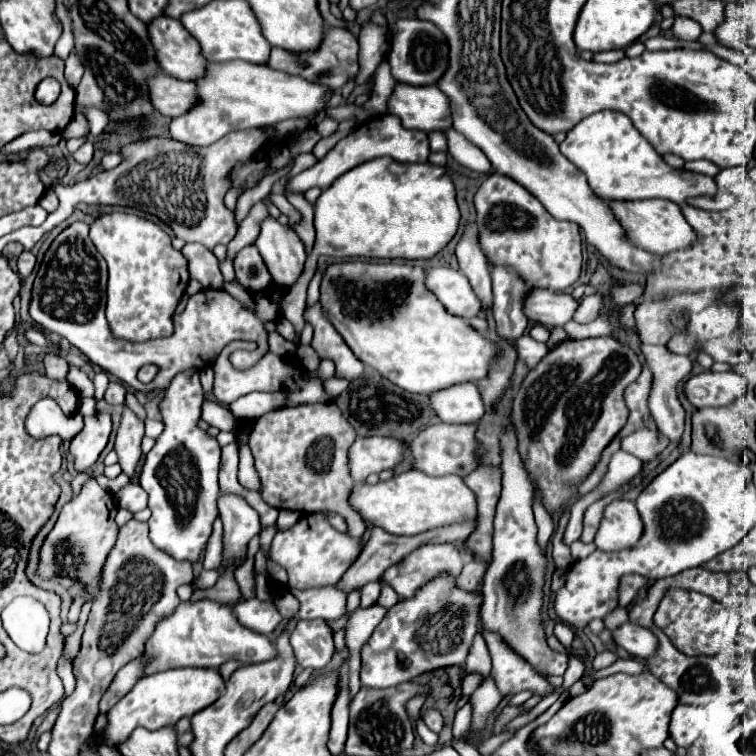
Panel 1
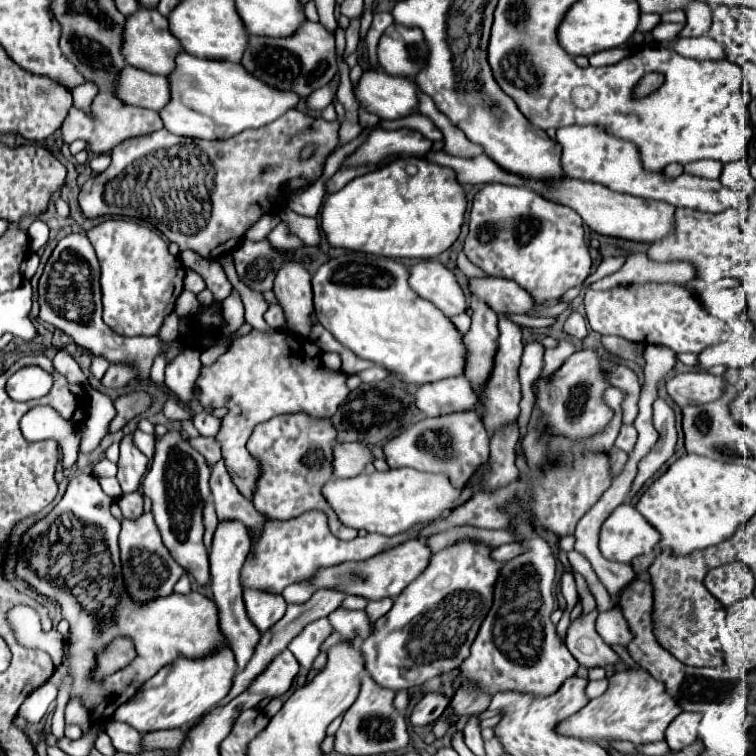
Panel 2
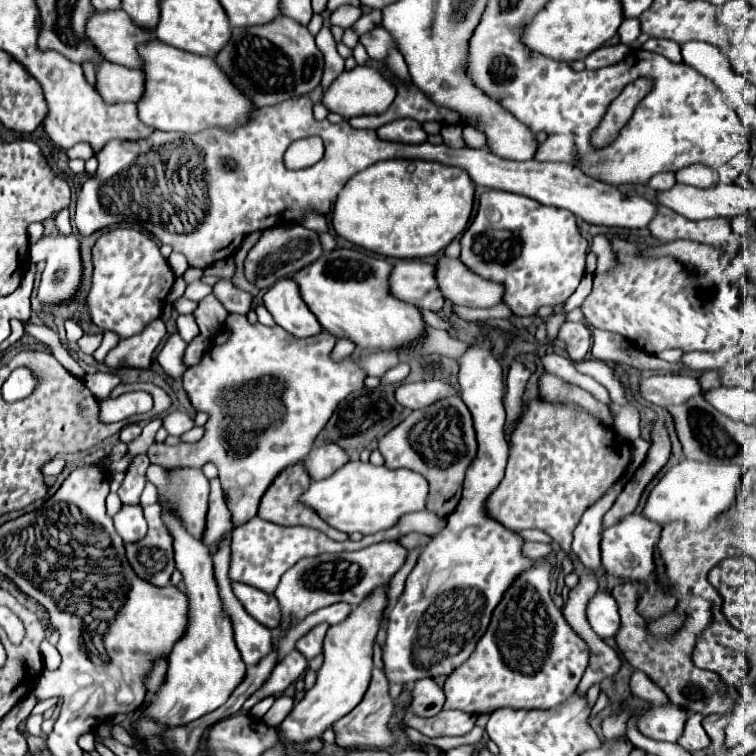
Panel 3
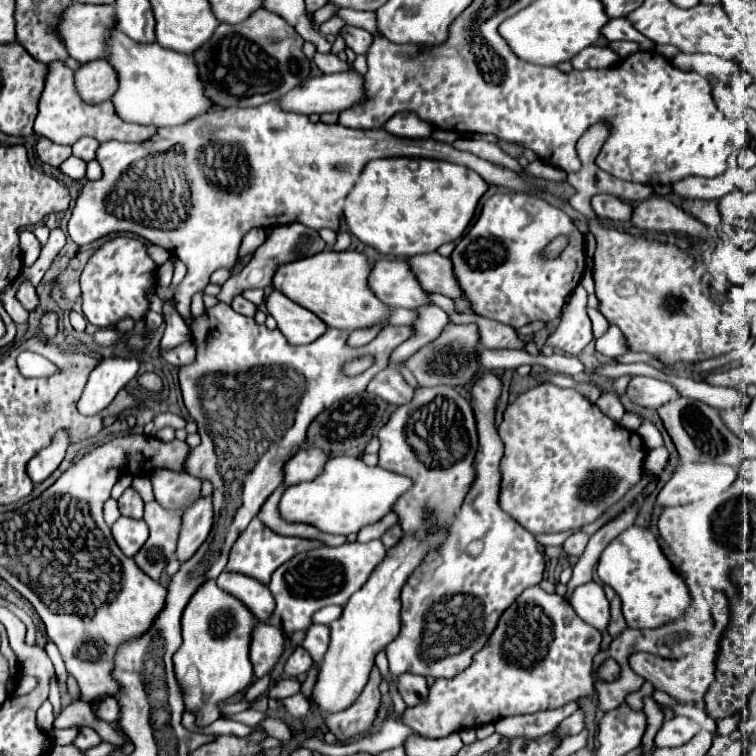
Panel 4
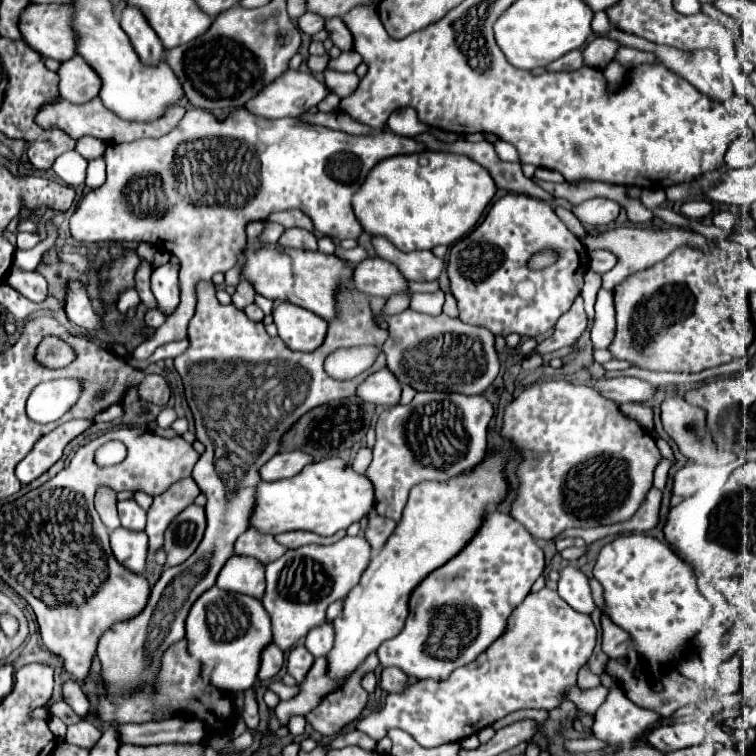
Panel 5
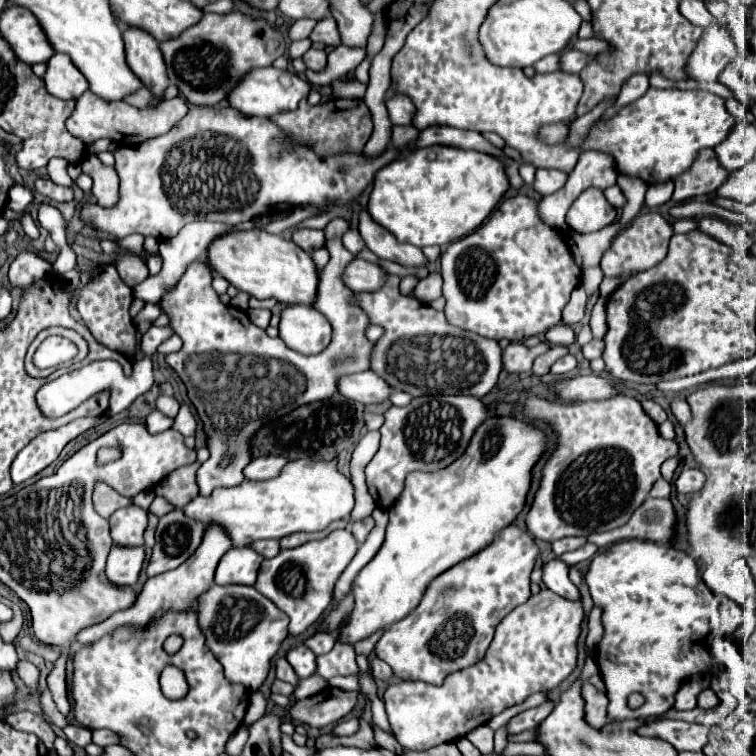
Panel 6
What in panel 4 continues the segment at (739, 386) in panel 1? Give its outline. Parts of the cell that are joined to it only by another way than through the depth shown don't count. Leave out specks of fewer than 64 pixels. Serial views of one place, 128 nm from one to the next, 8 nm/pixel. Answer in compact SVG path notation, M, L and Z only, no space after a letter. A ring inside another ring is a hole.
M634 376L626 386L626 396L630 402L646 408L660 408L668 400L678 396L676 388L664 380L648 378L648 376Z

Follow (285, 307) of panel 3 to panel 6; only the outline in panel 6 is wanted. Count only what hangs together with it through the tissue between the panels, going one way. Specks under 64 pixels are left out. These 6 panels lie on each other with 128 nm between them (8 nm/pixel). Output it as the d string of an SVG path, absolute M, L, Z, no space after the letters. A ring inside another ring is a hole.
M286 306L280 320L280 338L294 352L318 354L330 344L332 326L318 310L310 306Z

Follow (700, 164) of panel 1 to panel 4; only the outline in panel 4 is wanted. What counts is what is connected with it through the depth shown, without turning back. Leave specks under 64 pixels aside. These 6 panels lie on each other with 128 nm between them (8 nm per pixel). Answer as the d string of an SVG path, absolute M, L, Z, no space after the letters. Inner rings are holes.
M734 166L728 172L724 172L722 176L716 178L700 178L700 176L688 176L676 184L672 184L672 192L680 198L686 200L720 200L722 196L740 190L742 182L740 176L744 176L744 172Z

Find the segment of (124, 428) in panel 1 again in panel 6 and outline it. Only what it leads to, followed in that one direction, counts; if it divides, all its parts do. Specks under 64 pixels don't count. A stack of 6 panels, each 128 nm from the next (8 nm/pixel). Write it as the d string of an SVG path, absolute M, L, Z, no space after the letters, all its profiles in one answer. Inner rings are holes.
M138 506L118 508L110 516L110 536L116 546L142 546L144 544L144 528L148 522L148 512Z

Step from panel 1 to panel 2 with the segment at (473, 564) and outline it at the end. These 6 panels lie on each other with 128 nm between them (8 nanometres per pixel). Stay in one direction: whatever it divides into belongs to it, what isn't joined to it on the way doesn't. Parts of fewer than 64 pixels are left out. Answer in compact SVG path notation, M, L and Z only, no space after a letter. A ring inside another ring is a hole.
M504 544L504 546L498 546L494 550L494 558L500 560L500 562L506 562L506 560L512 560L516 556L520 556L524 552L526 546L520 546L520 544Z

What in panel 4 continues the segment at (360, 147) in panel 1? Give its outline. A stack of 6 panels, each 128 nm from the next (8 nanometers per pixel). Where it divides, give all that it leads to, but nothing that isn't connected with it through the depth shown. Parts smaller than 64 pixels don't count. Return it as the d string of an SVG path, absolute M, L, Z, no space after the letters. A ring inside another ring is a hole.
M400 112L388 120L384 126L394 136L408 136L408 138L428 138L432 134L432 126L420 120L414 112Z

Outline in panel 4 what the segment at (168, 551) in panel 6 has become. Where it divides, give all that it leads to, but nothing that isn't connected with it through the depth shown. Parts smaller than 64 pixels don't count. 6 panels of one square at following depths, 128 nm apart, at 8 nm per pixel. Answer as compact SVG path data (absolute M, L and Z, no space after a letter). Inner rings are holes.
M198 498L196 504L192 504L182 516L176 558L180 562L186 562L190 556L194 556L200 544L208 538L210 528L212 528L212 500Z

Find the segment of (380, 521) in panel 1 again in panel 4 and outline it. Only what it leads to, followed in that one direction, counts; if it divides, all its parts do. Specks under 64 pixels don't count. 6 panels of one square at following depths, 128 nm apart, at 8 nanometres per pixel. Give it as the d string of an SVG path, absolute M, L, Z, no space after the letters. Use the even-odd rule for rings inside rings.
M330 456L324 470L314 480L300 482L284 490L278 512L286 522L314 524L322 532L348 536L350 532L358 532L364 524L372 524L390 512L398 496L410 486L410 478L382 470L380 466L366 466L360 458Z

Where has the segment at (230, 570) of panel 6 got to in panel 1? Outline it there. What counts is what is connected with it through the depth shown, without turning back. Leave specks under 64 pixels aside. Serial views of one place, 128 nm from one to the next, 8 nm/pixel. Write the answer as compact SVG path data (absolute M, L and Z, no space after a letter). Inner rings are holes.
M258 598L242 600L234 606L234 610L240 624L244 624L244 628L250 628L252 632L258 632L258 634L270 636L276 630L276 626L282 622L280 612L270 600L268 602L262 602Z

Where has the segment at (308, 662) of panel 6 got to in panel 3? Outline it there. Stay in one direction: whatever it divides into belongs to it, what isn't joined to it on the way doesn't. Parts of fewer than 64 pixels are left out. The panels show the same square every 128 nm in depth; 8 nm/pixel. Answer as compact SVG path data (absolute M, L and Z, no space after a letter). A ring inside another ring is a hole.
M298 650L290 652L280 664L276 664L276 668L272 670L272 676L264 682L264 686L244 702L244 708L252 708L256 702L260 702L270 694L284 692L300 674L304 674L306 668L308 668L308 660L300 656Z

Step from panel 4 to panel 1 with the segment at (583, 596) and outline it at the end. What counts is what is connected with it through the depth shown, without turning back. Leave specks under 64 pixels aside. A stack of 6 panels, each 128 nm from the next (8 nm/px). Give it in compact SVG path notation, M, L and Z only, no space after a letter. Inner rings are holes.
M624 622L616 630L612 630L612 638L618 646L638 658L648 658L656 650L656 636L650 630L632 622Z

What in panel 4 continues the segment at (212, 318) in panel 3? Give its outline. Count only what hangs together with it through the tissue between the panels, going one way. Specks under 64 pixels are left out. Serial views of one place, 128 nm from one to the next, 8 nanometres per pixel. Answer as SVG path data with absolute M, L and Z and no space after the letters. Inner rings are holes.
M286 224L286 226L278 226L272 230L272 234L266 238L266 242L256 250L254 258L250 260L250 264L236 276L232 276L230 280L226 280L226 284L222 286L222 292L218 294L218 298L222 302L232 302L236 298L236 294L248 290L248 288L268 288L270 286L270 280L276 272L278 266L286 264L286 262L292 262L292 260L298 260L298 258L306 258L306 256L312 256L314 252L320 252L324 250L326 244L324 240L320 238L320 234L304 224Z

